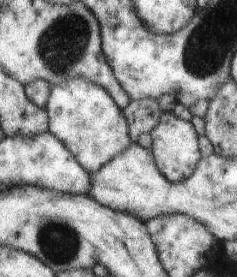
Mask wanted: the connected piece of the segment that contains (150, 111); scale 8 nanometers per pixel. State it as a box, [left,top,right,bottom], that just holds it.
[123,98,165,144]

